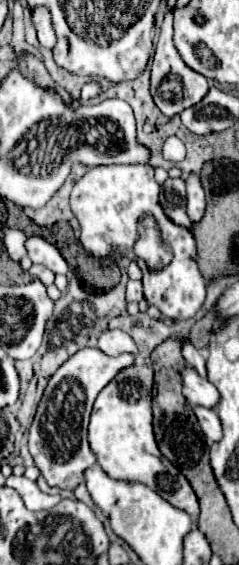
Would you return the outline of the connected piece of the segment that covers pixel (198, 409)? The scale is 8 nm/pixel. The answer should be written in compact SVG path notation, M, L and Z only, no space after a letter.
M194 406L192 410L198 418L198 424L202 426L202 432L204 432L206 440L208 442L218 442L222 438L222 426L220 426L216 410L208 410L204 406Z

